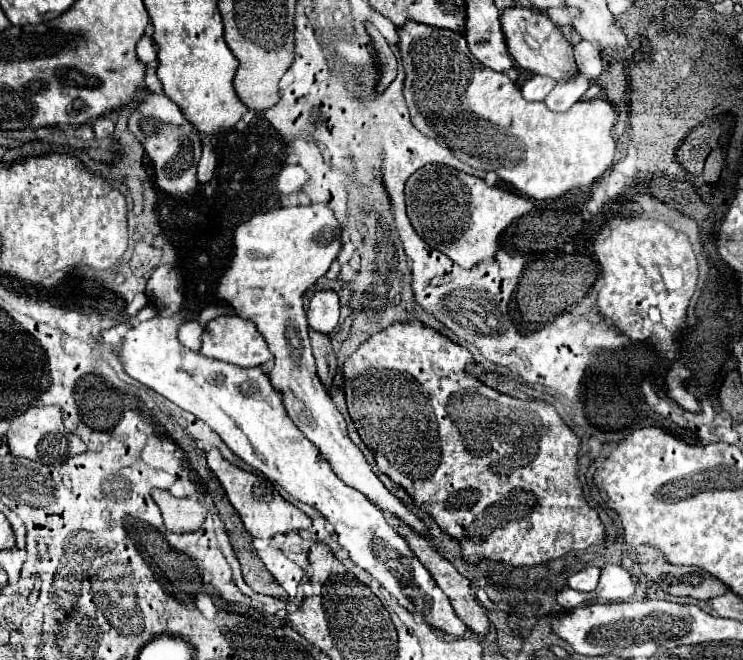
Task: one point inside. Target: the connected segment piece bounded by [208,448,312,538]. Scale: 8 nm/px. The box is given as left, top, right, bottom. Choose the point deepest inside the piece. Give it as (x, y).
(265, 513)

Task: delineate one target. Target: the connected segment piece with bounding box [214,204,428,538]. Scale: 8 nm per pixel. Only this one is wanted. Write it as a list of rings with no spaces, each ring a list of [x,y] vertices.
[[[324,204],[274,208],[270,212],[256,214],[248,222],[236,226],[234,256],[228,272],[218,278],[214,294],[218,300],[228,302],[240,318],[254,322],[256,328],[262,332],[276,362],[270,378],[282,392],[288,416],[304,432],[304,436],[314,446],[318,446],[338,478],[342,478],[348,486],[360,490],[386,514],[404,520],[410,528],[428,538],[422,520],[384,488],[384,484],[366,462],[364,454],[348,438],[342,414],[338,412],[316,376],[302,298],[304,292],[328,272],[332,260],[340,250],[340,232],[342,230],[334,212]]]

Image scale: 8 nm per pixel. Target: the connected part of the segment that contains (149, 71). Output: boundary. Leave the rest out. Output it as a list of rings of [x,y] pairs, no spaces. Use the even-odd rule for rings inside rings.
[[[153,62],[147,65],[145,73],[145,86],[148,91],[151,90],[151,92],[154,93],[163,93],[162,84],[157,77],[156,66],[158,66],[158,62]]]

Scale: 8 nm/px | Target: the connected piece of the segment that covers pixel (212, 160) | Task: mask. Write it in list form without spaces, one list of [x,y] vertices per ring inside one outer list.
[[[204,146],[202,148],[202,158],[198,162],[198,182],[208,182],[214,174],[216,168],[216,152],[212,146]]]

